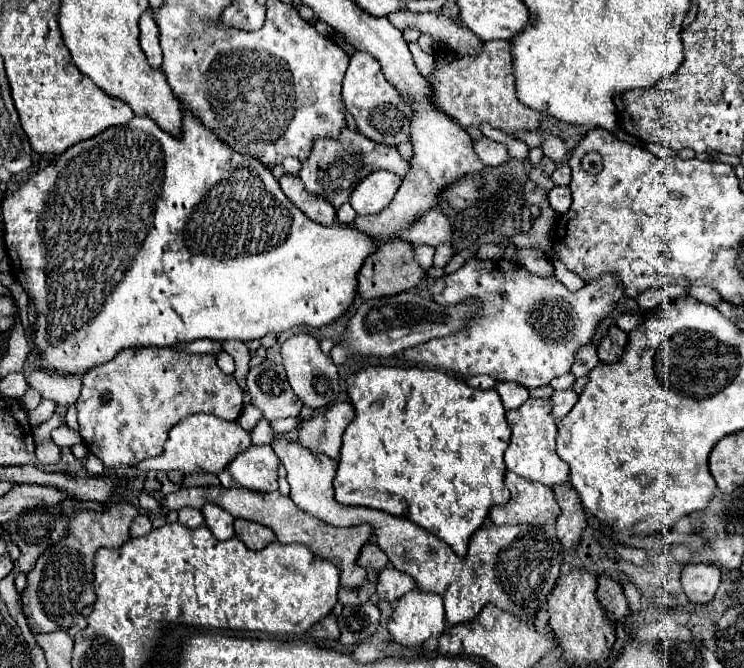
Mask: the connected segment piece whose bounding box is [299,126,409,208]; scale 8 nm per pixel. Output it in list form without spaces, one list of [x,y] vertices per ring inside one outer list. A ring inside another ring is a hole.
[[[343,126],[339,138],[317,138],[315,140],[309,158],[301,162],[299,178],[303,180],[305,188],[311,194],[325,198],[335,208],[339,208],[341,204],[349,200],[349,194],[357,186],[357,182],[361,182],[367,174],[381,170],[381,168],[391,170],[397,176],[405,178],[409,170],[409,162],[401,158],[395,146],[383,146],[383,144],[371,142],[369,138],[361,136],[361,132],[351,130],[349,126]]]

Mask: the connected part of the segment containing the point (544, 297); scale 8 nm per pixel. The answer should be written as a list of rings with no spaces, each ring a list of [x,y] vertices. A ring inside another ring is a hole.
[[[471,258],[457,272],[435,280],[429,292],[439,304],[479,298],[485,316],[467,330],[409,348],[405,354],[399,354],[399,358],[443,368],[457,378],[487,374],[497,382],[517,382],[525,388],[537,388],[569,372],[575,350],[591,340],[599,320],[605,318],[623,296],[623,286],[617,284],[617,276],[601,276],[581,290],[569,292],[555,276],[535,276],[521,264],[501,258]]]

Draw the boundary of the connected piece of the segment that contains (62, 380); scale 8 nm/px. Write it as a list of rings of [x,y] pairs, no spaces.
[[[33,370],[27,376],[31,388],[39,390],[43,398],[57,402],[59,406],[69,406],[79,398],[81,374],[57,374],[47,370]]]

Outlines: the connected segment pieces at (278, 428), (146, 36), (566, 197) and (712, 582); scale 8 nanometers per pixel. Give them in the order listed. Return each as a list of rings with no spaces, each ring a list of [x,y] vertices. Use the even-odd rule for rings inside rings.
[[[285,418],[285,420],[273,420],[271,428],[275,434],[291,434],[297,428],[297,418]]]
[[[147,10],[141,20],[139,20],[139,42],[141,42],[141,50],[147,56],[149,66],[153,68],[161,68],[163,64],[163,56],[161,56],[161,48],[159,48],[159,28],[153,22],[153,14],[151,10]]]
[[[555,186],[549,194],[549,204],[555,212],[565,214],[571,206],[571,188],[569,186]]]
[[[687,564],[681,572],[681,584],[691,604],[709,604],[721,584],[721,572],[711,564]]]

